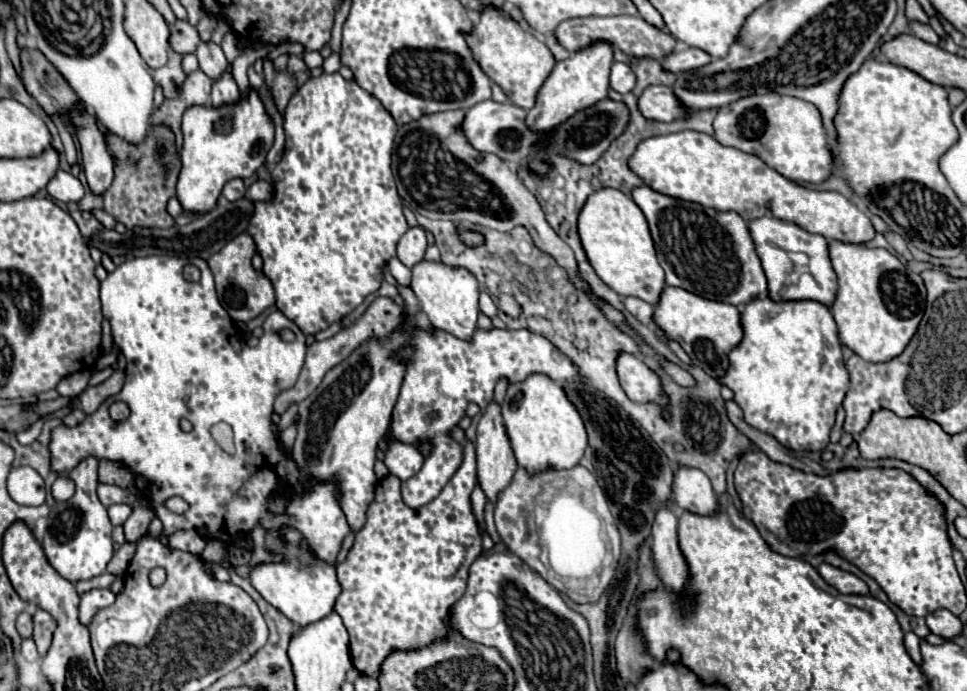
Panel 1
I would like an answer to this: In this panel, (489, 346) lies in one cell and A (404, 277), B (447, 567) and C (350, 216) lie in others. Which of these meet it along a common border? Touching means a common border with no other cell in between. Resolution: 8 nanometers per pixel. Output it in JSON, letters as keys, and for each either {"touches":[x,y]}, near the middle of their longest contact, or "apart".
{"A":"apart","B":{"touches":[440,491]},"C":"apart"}

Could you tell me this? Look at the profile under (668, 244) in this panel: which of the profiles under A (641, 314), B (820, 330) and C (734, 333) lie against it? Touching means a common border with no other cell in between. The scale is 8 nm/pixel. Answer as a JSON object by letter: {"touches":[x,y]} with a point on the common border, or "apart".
{"A":"apart","B":{"touches":[753,298]},"C":{"touches":[703,296]}}

